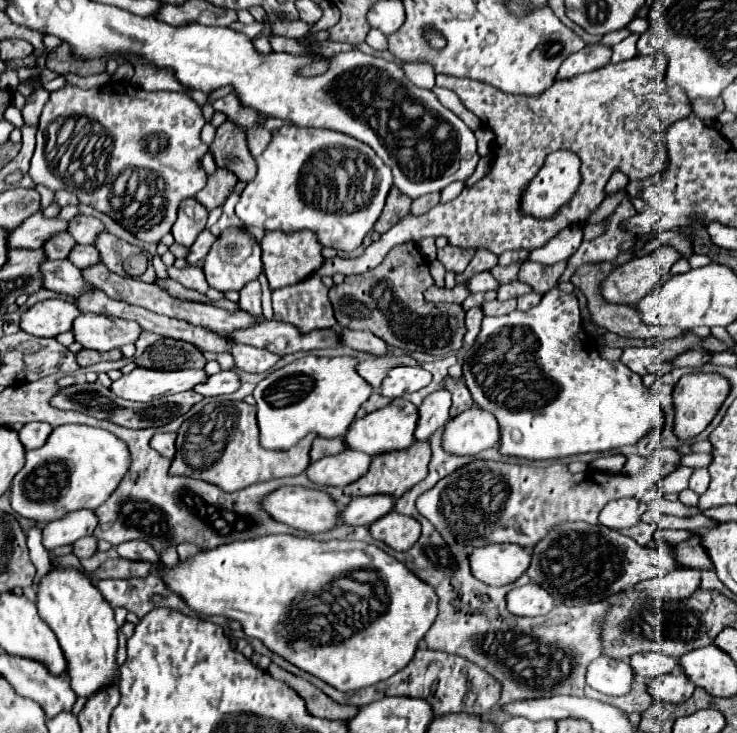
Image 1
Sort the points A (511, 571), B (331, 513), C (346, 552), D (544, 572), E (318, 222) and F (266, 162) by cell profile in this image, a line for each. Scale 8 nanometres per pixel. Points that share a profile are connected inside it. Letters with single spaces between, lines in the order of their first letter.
A
B
C
D
E F

